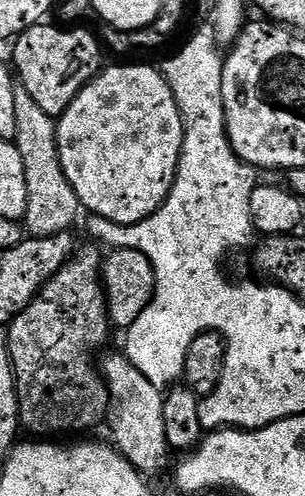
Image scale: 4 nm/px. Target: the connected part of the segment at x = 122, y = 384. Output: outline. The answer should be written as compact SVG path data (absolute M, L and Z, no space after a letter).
M107 352L100 361L100 372L103 381L108 387L108 395L110 396L110 406L106 412L105 424L110 425L110 437L115 449L122 454L124 459L128 459L128 463L132 463L132 467L136 467L138 472L143 475L151 475L150 473L158 473L166 465L166 453L168 454L168 446L166 436L164 435L164 393L163 390L156 388L152 383L148 383L145 375L140 375L140 371L133 363L126 358L125 352L118 353Z

